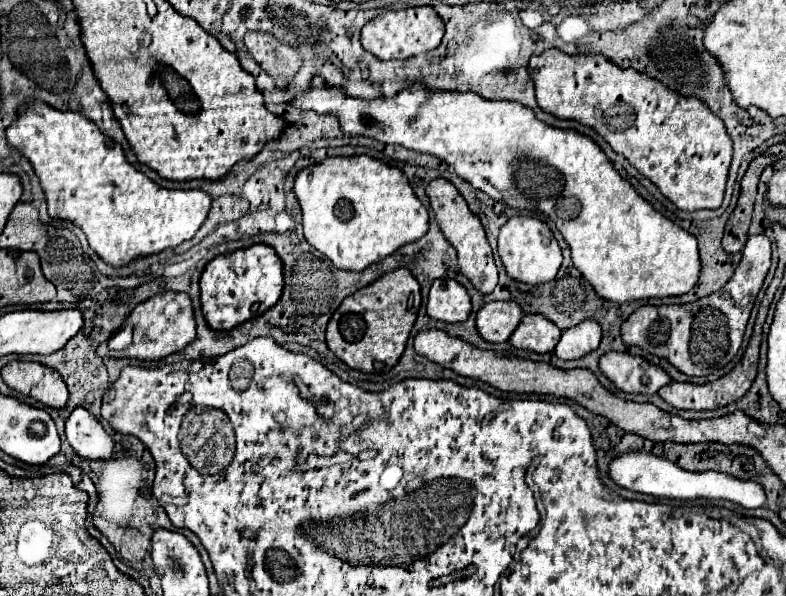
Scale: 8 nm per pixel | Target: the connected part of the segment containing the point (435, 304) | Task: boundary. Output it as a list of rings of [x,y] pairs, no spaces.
[[[436,280],[428,296],[428,316],[440,322],[456,324],[468,320],[472,302],[462,284],[456,280]]]

